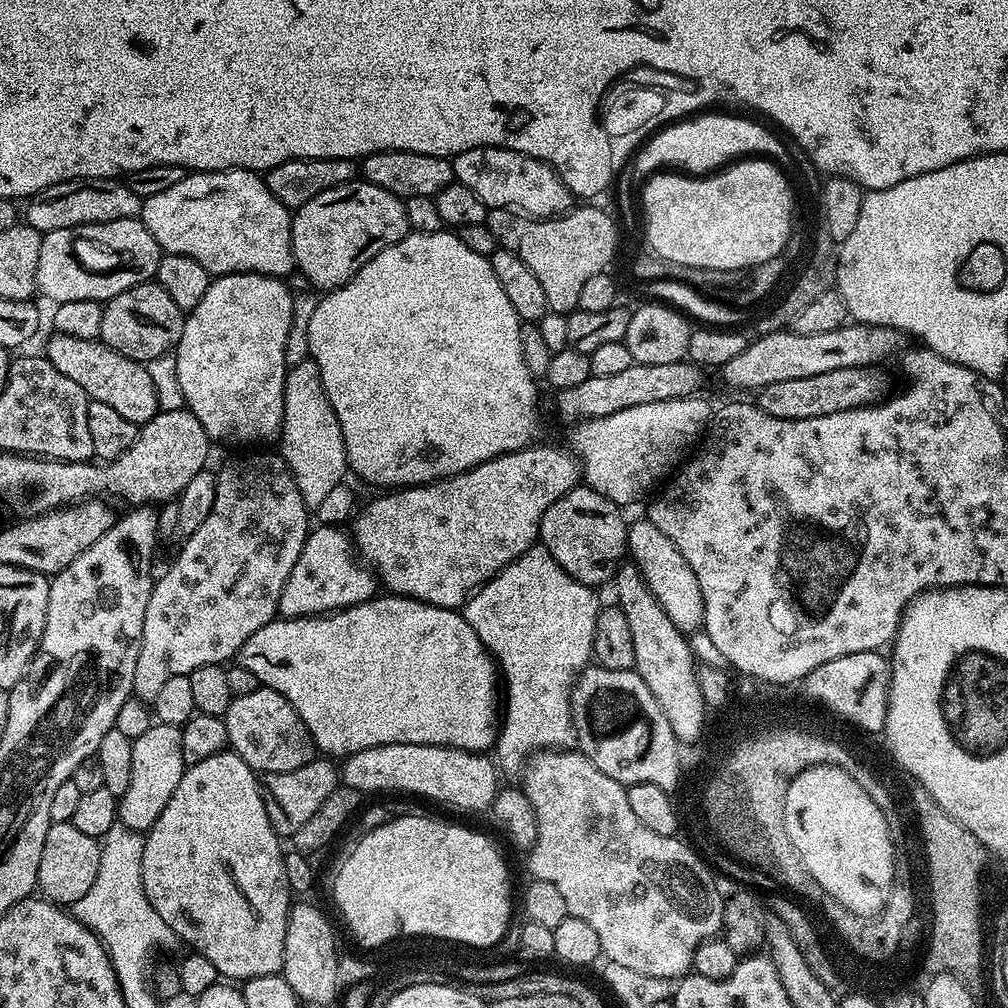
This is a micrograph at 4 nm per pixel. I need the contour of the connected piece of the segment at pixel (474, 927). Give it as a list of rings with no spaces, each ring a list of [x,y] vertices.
[[[400,816],[397,820],[396,817],[389,819],[388,823],[378,826],[378,830],[370,834],[359,837],[355,843],[352,853],[345,858],[344,865],[341,866],[340,873],[332,884],[332,896],[336,899],[336,904],[340,907],[340,912],[344,915],[353,937],[362,938],[363,941],[371,944],[380,942],[385,945],[385,937],[397,933],[422,932],[438,934],[439,937],[449,936],[458,940],[471,940],[482,945],[483,948],[492,948],[503,938],[504,931],[508,928],[508,915],[512,912],[512,900],[508,897],[508,868],[504,865],[499,850],[482,833],[475,832],[472,828],[463,828],[460,824],[451,824],[448,820],[435,820],[432,816]]]

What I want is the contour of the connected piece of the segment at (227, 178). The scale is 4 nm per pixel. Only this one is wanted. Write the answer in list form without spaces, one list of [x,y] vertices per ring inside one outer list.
[[[229,168],[223,172],[192,172],[186,174],[182,178],[182,182],[177,182],[175,186],[170,186],[159,194],[143,197],[138,218],[144,223],[146,230],[150,230],[150,234],[154,234],[158,246],[167,255],[182,254],[186,258],[194,258],[194,262],[198,262],[198,266],[207,270],[209,277],[229,276],[235,272],[257,272],[263,276],[288,278],[288,275],[294,272],[296,268],[296,255],[292,249],[292,217],[293,213],[290,209],[269,190],[268,181],[263,175],[249,172],[247,168]]]

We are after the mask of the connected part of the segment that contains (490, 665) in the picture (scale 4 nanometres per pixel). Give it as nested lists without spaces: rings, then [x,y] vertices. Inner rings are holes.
[[[377,595],[367,600],[365,604],[356,604],[353,608],[342,608],[339,612],[331,614],[271,620],[266,626],[262,626],[262,630],[252,634],[241,646],[238,653],[239,667],[254,673],[263,687],[273,688],[275,692],[286,697],[311,730],[319,751],[329,757],[347,758],[353,756],[355,752],[387,744],[425,744],[443,748],[461,748],[467,752],[487,753],[495,745],[498,737],[498,704],[496,708],[498,664],[492,652],[459,611],[439,608],[433,604],[423,604],[421,600],[411,600],[408,596],[383,595]]]

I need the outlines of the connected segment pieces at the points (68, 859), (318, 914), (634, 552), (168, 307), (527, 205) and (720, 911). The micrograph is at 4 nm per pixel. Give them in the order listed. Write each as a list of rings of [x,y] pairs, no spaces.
[[[71,822],[52,824],[46,830],[46,842],[42,846],[42,862],[38,862],[39,891],[52,903],[70,906],[78,902],[78,898],[86,895],[86,890],[94,886],[94,878],[98,878],[98,862],[100,861],[101,841],[90,834],[82,834],[78,826]]]
[[[293,903],[288,914],[284,966],[282,974],[290,982],[290,990],[305,1004],[328,1004],[337,999],[338,970],[336,956],[332,956],[332,944],[338,933],[332,929],[328,916],[312,904]]]
[[[646,518],[632,520],[628,526],[628,551],[631,563],[640,569],[640,577],[648,583],[648,588],[654,594],[654,598],[666,610],[670,622],[685,634],[692,634],[703,625],[704,622],[704,598],[698,584],[698,578],[694,570],[682,558],[678,546],[658,530]]]
[[[139,284],[104,304],[99,339],[126,358],[147,362],[175,349],[176,343],[182,338],[184,317],[185,313],[174,306],[174,298],[170,298],[160,284]]]
[[[475,148],[451,157],[451,162],[455,183],[470,186],[470,190],[474,190],[478,194],[478,198],[482,198],[482,202],[486,202],[486,206],[490,210],[511,208],[529,218],[555,218],[573,207],[573,192],[564,184],[559,171],[544,160],[515,152],[509,148]]]
[[[541,750],[535,753],[522,776],[522,787],[530,798],[536,815],[536,842],[527,853],[531,875],[535,879],[554,882],[554,886],[558,886],[558,891],[562,894],[568,907],[569,916],[577,916],[582,918],[582,922],[590,922],[590,926],[594,926],[594,931],[598,933],[600,951],[608,960],[618,962],[618,966],[626,966],[638,974],[662,978],[669,982],[683,977],[692,968],[692,959],[698,946],[713,939],[724,926],[726,896],[725,893],[720,893],[720,888],[716,885],[715,878],[712,877],[713,869],[710,867],[709,861],[691,843],[683,844],[679,835],[654,834],[654,830],[644,826],[634,814],[634,810],[630,808],[630,798],[625,785],[614,782],[614,778],[602,774],[602,770],[598,770],[598,766],[594,766],[594,762],[590,762],[583,752],[579,750],[564,751],[568,750]]]

